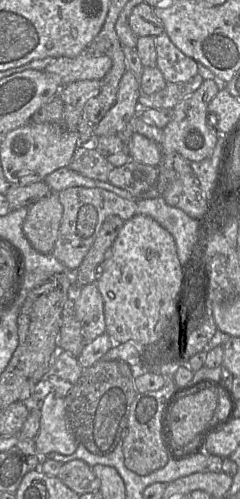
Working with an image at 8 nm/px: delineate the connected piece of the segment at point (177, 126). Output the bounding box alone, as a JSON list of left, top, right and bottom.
[158,80,224,162]

